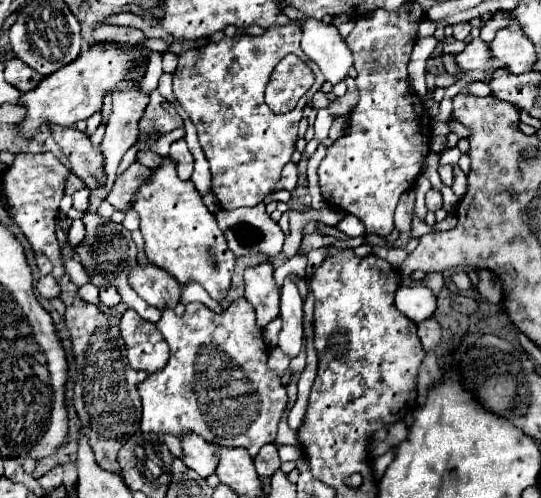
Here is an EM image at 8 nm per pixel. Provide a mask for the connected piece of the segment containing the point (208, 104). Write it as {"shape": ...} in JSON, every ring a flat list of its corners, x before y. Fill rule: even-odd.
{"shape":[[297,24,271,26,265,30,263,36,257,36,257,38,247,36,247,34,239,34,233,38,225,36,219,42,209,42,201,48,187,50,179,56,177,70,173,72,173,94,179,100,179,104,187,110,189,118,193,120,193,124,197,128,201,148,211,166,211,190,223,210,235,210,241,206,257,206,259,202,263,202,263,198,271,192,271,186,281,178,283,166,291,160,291,154,293,154,295,142,297,142,297,126,299,126,299,120,303,118,305,104,325,84,325,78,323,78,319,66,311,58,307,58,307,54,299,46,299,40,301,40,301,28],[291,52,295,52,303,62,307,62,311,66,317,82,301,98,295,112,275,114,263,102,263,90,267,86,267,80,269,80,273,68,279,64,279,60,283,56,287,56]]}

